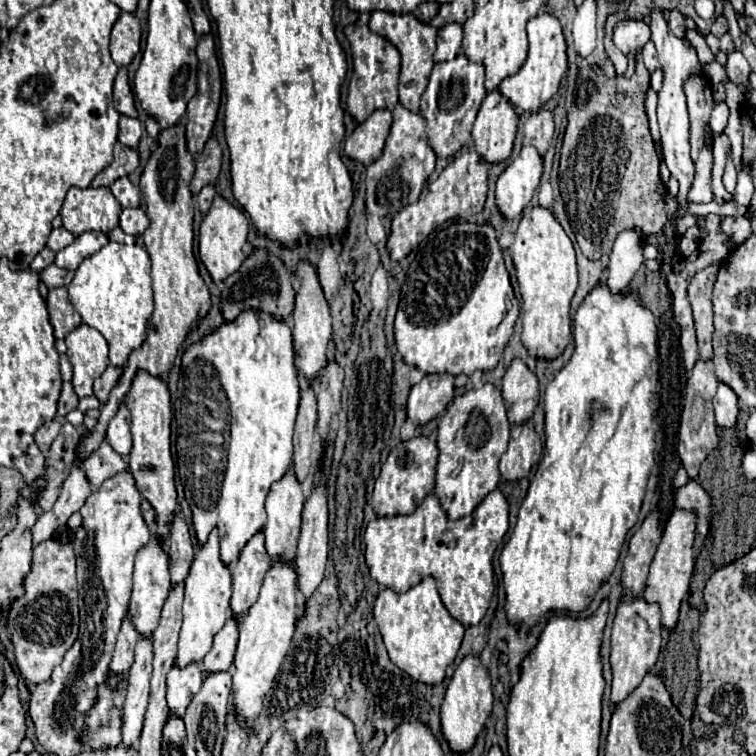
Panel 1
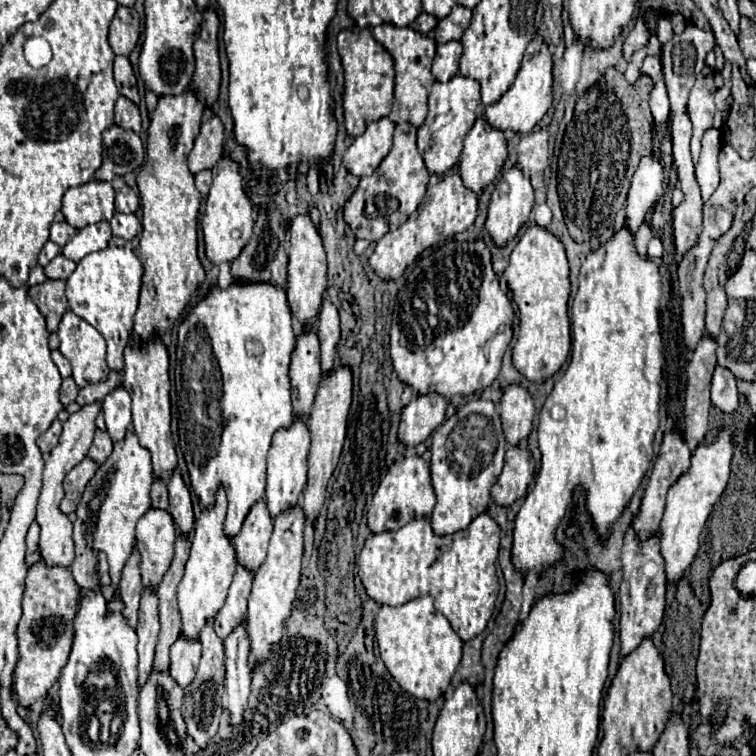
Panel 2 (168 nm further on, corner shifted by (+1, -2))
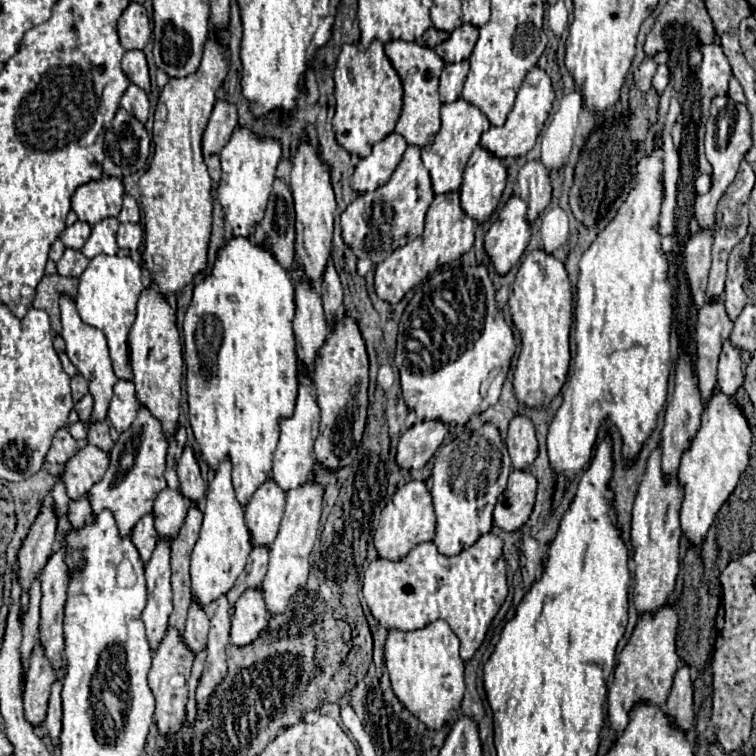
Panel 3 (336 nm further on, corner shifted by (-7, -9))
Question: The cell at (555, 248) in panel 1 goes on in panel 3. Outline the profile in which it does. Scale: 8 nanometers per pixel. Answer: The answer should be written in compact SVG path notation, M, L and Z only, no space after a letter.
M532 250L520 264L508 306L522 336L522 350L514 370L514 394L526 406L548 406L566 382L570 366L572 284L564 262L544 250Z

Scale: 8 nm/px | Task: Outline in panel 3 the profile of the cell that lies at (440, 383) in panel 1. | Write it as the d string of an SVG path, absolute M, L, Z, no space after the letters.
M418 420L410 430L406 430L398 444L396 462L400 468L422 468L440 448L444 436L448 434L448 424L442 420Z

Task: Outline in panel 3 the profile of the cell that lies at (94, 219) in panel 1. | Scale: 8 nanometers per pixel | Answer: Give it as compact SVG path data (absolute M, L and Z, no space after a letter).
M100 178L80 186L72 196L72 210L78 220L94 226L96 222L118 216L122 210L124 186L118 178Z

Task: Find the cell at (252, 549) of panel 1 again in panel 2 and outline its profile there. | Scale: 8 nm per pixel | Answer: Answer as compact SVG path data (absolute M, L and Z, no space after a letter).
M260 499L252 505L250 513L246 515L240 533L232 539L238 563L250 571L256 571L264 563L270 535L272 535L272 517L268 513L266 501Z

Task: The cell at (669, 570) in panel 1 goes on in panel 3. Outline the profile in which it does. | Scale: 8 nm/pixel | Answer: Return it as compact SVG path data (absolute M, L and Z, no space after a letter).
M716 390L706 410L702 412L702 426L698 430L698 436L692 440L692 448L682 456L678 470L678 482L684 490L680 524L686 546L696 548L702 546L716 512L734 492L740 474L748 466L748 450L750 450L750 428L744 414L732 402L730 396L724 396L720 390Z

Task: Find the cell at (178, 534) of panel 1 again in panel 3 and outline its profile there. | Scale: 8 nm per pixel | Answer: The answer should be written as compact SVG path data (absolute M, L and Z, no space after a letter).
M184 448L182 458L178 460L178 480L180 480L180 492L184 492L184 498L188 498L192 504L198 504L204 494L206 486L200 476L200 466L192 454L192 448Z

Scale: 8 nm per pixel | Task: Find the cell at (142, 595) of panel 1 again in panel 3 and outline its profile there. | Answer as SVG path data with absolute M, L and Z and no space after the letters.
M162 490L154 502L156 532L160 540L174 540L184 524L184 516L190 508L190 502L178 490Z

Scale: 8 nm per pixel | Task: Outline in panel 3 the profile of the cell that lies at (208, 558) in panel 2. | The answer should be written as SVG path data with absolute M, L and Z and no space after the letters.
M228 458L220 462L220 468L216 470L214 480L208 486L206 494L206 508L204 508L204 522L200 530L200 538L192 552L192 592L194 598L200 600L200 606L208 606L212 600L218 600L220 596L228 594L234 586L236 578L242 574L246 566L246 558L252 550L250 544L250 532L244 524L244 510L236 500L232 482L230 482L230 462Z

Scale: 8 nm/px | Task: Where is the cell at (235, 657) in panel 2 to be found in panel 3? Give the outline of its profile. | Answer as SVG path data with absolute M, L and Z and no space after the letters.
M248 590L240 596L236 602L236 610L232 616L232 630L230 630L230 642L236 646L252 644L256 636L268 626L268 612L262 600L260 590Z

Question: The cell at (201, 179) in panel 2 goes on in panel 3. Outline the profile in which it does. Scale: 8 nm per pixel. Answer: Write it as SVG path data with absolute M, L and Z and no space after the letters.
M206 156L204 160L206 160L208 174L210 174L212 182L218 184L218 182L220 182L220 174L222 174L222 172L220 172L220 160L218 160L218 156Z

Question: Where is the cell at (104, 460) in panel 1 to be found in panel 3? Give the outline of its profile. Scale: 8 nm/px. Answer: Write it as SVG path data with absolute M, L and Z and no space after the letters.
M96 422L96 424L90 426L90 430L88 430L88 444L94 444L94 446L98 446L104 452L112 450L114 442L112 442L112 438L108 434L108 424L106 422Z

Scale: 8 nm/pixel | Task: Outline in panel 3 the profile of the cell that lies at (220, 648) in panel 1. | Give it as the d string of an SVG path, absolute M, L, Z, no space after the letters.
M262 546L262 548L252 548L250 556L248 556L248 564L244 568L244 572L238 576L234 588L226 594L228 596L228 602L230 602L230 614L232 614L232 608L236 604L236 600L248 590L248 588L256 588L262 584L262 578L268 570L268 548Z

